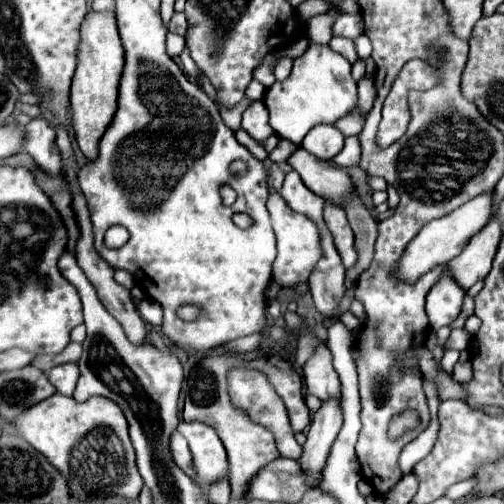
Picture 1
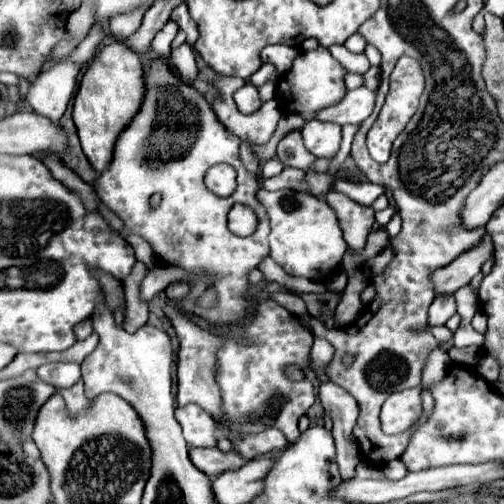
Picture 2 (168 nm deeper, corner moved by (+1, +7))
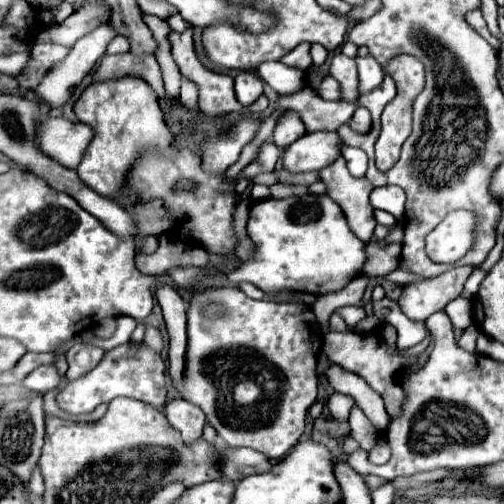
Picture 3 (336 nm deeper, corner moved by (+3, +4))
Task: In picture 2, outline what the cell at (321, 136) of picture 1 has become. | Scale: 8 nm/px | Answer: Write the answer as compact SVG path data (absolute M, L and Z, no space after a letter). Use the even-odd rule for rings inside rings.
M308 120L302 128L304 146L308 152L312 152L316 158L334 158L340 140L342 140L342 128L338 124L322 124L320 120Z

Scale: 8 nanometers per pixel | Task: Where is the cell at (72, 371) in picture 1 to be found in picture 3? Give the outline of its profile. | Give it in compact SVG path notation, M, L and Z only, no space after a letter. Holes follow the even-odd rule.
M42 365L42 367L34 369L22 381L24 387L28 387L30 391L36 391L36 393L46 393L50 389L56 389L58 383L60 383L60 375L56 375L56 367L52 367L52 365Z

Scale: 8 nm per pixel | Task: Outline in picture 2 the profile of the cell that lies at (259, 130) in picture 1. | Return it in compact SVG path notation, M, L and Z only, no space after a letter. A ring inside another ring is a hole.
M244 84L240 90L234 92L234 102L238 104L238 108L246 114L256 112L262 106L262 100L258 96L258 88L252 84Z

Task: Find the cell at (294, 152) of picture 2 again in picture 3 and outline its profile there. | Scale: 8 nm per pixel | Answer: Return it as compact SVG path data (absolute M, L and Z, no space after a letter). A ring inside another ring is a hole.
M288 111L288 113L284 113L282 119L276 123L272 141L274 141L274 145L276 145L280 151L284 151L284 149L288 149L296 139L300 139L304 133L306 133L306 127L304 127L302 119L300 119L294 111Z

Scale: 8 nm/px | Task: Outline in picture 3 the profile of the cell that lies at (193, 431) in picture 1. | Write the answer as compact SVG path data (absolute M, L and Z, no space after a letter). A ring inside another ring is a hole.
M174 399L168 405L164 405L164 415L170 421L170 425L182 433L184 443L192 445L202 437L206 417L200 411L200 407L188 403L184 399Z

